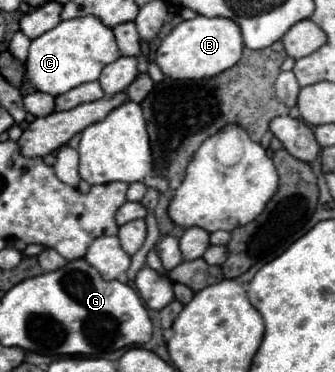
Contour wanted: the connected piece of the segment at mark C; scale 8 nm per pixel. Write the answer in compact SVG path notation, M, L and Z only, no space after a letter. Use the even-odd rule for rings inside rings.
M95 16L63 20L53 30L31 40L29 58L25 62L27 80L35 90L51 96L59 96L79 84L97 80L103 66L111 64L117 58L119 58L119 50L113 30L107 28L101 20L97 20Z

